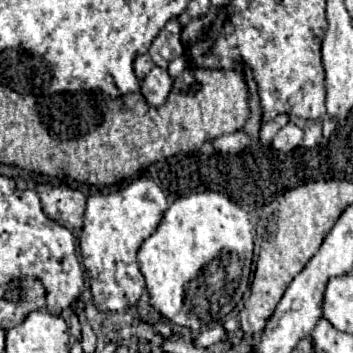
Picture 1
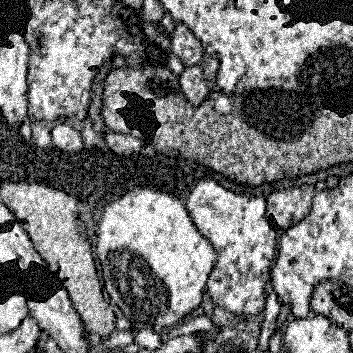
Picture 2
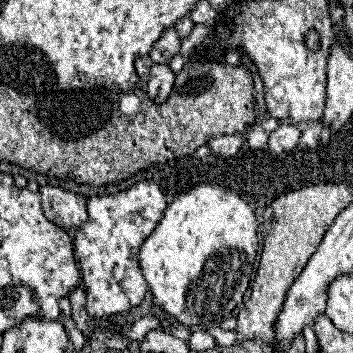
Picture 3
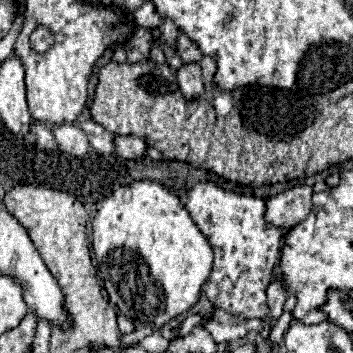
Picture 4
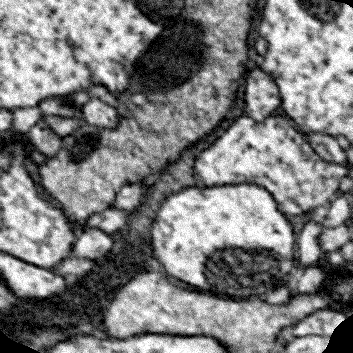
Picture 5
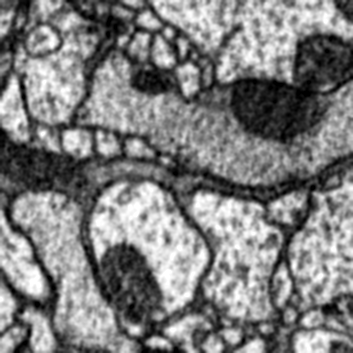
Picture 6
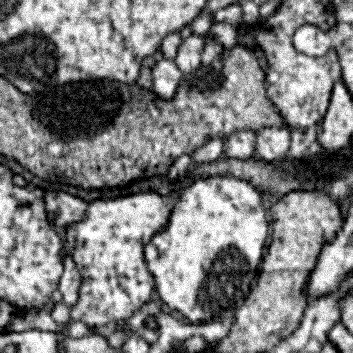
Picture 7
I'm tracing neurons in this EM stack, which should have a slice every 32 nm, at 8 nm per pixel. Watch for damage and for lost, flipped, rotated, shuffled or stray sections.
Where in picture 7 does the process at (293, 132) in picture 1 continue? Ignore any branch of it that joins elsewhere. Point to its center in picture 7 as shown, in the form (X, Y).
(270, 144)

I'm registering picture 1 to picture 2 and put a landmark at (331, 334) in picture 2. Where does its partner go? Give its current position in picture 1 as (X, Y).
(21, 334)

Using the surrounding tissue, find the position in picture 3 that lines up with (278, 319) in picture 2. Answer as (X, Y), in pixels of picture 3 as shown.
(74, 319)

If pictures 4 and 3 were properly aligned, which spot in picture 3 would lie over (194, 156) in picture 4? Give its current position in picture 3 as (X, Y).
(158, 156)

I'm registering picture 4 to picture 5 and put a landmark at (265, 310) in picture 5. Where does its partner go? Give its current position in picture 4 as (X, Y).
(109, 323)

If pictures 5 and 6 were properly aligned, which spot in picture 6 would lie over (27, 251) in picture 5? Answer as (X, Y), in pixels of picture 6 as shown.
(34, 89)

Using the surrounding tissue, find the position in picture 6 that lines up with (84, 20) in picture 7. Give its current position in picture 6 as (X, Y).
(268, 20)

